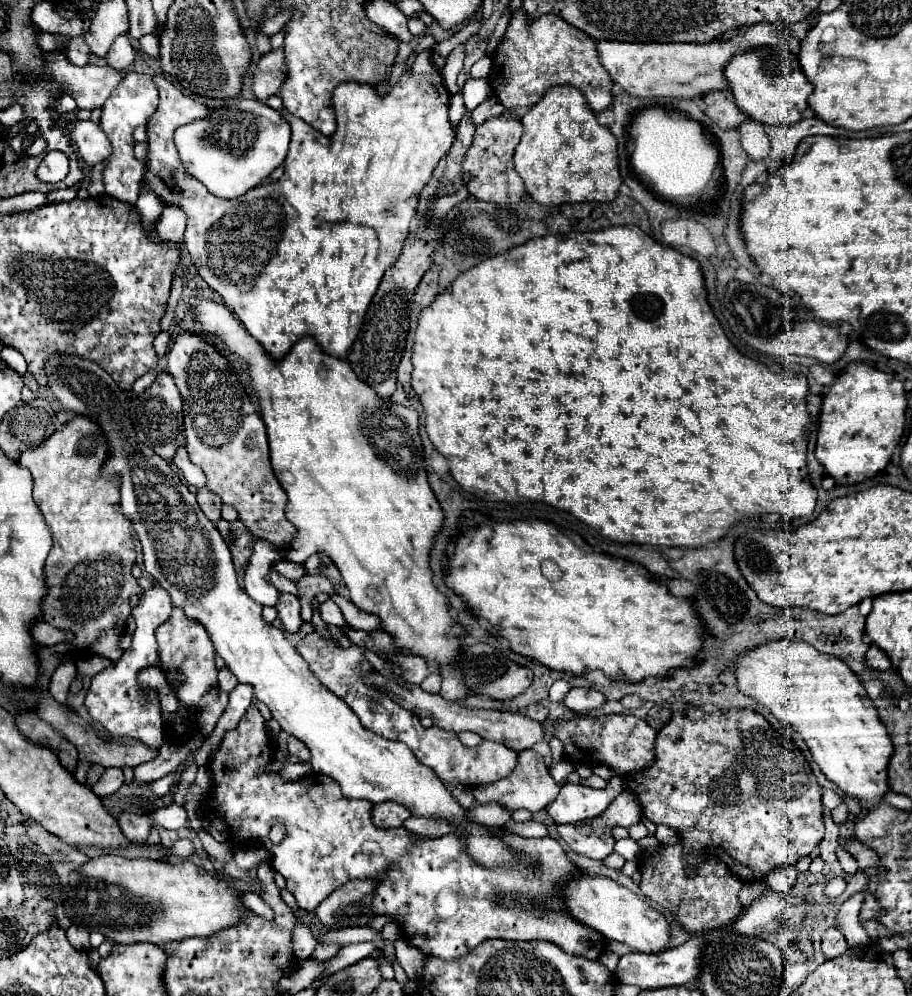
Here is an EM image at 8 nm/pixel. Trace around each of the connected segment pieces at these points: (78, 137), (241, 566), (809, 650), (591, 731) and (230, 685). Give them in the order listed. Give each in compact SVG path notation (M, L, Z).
M76 120L72 124L72 142L78 146L80 158L86 166L94 166L110 154L106 134L102 134L102 128L90 120Z
M220 520L216 524L216 528L220 530L222 538L226 540L228 548L232 552L236 572L242 576L248 562L250 562L250 556L252 556L252 542L250 542L250 538L246 534L248 528L242 522L226 522L226 520Z
M780 638L738 654L738 658L734 660L734 674L738 690L744 696L750 696L758 704L766 706L778 722L790 726L802 736L828 780L838 784L848 796L860 800L868 808L882 802L882 796L890 790L886 784L886 766L892 754L892 742L878 718L872 700L868 698L864 686L858 682L858 676L840 658L822 654L802 640Z
M610 714L610 716L576 716L572 720L556 720L554 736L564 744L564 754L570 762L588 766L608 766L620 776L646 770L654 762L654 740L656 730L644 720L630 714Z
M222 668L218 674L218 686L226 686L226 692L232 692L236 688L238 680L234 678L234 674L230 674L228 668Z

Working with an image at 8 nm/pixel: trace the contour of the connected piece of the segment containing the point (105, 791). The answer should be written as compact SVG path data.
M106 768L102 778L92 786L92 792L96 796L108 796L108 794L114 794L122 784L124 784L122 768Z

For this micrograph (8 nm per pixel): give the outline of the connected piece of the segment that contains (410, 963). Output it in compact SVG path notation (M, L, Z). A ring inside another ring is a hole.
M404 940L396 942L396 956L402 962L402 968L404 968L406 976L416 980L422 972L426 956L416 946L410 946L410 942L404 942Z

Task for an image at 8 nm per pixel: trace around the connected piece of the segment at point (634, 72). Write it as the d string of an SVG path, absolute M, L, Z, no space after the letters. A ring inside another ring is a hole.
M813 11L806 19L797 23L787 22L784 26L776 24L754 24L742 36L734 36L726 42L708 42L708 44L638 44L638 42L616 42L616 40L600 40L598 58L606 68L610 78L620 84L632 96L670 96L670 98L700 98L706 90L724 90L726 78L722 70L730 60L730 54L740 54L742 50L754 46L784 46L788 36L796 36L798 40L805 38L810 22L817 16Z

